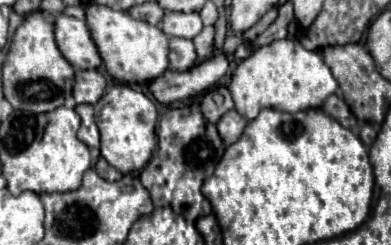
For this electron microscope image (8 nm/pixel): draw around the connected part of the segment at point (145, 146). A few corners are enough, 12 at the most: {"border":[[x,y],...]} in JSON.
{"border":[[112,86],[94,104],[100,152],[122,174],[156,148],[156,104]]}

